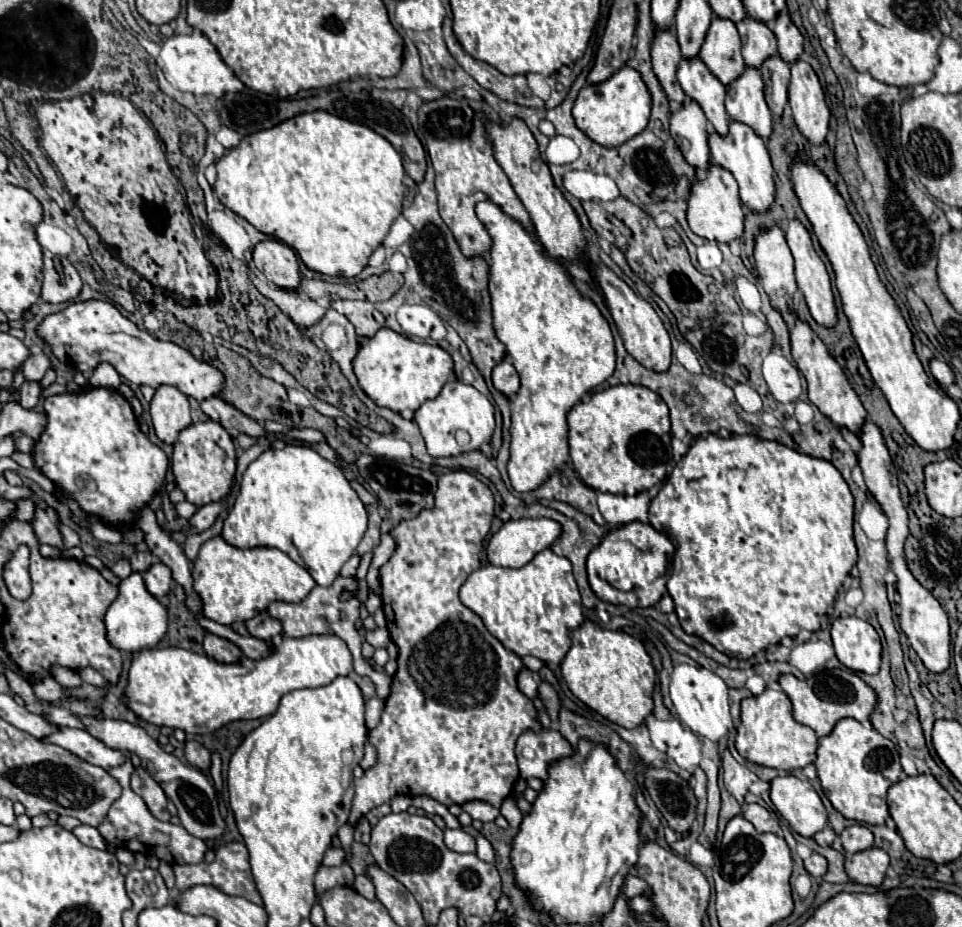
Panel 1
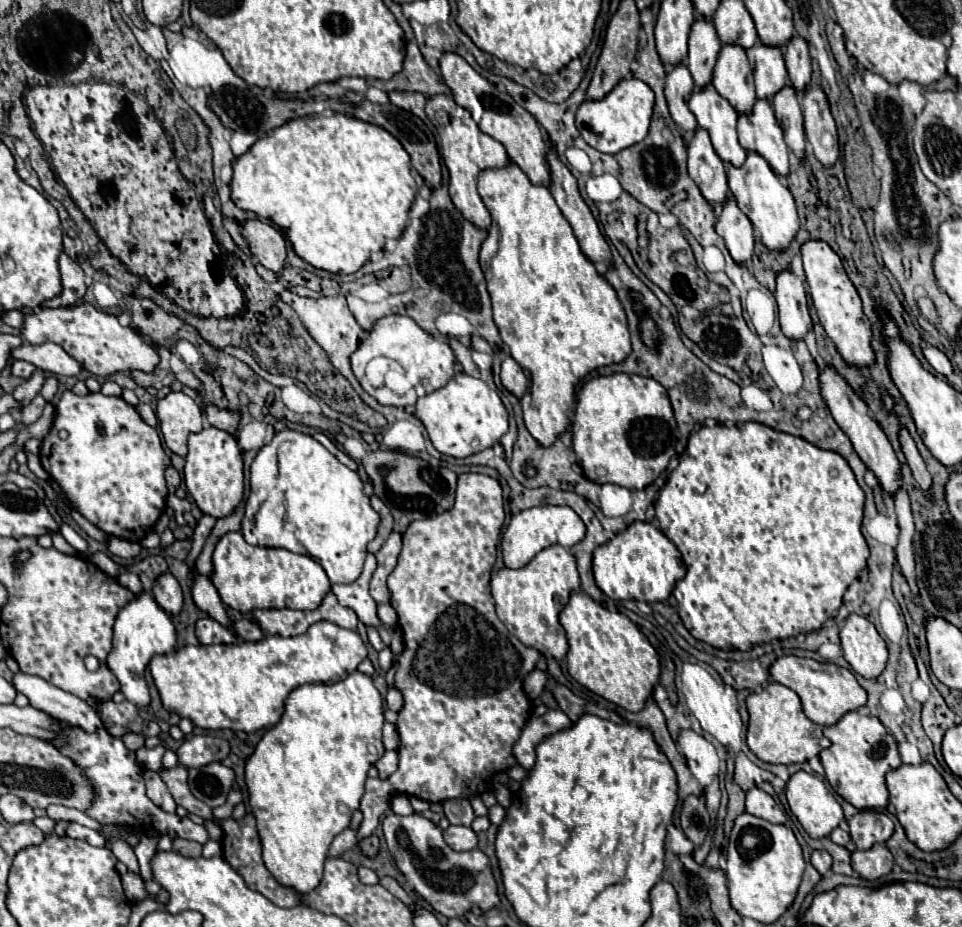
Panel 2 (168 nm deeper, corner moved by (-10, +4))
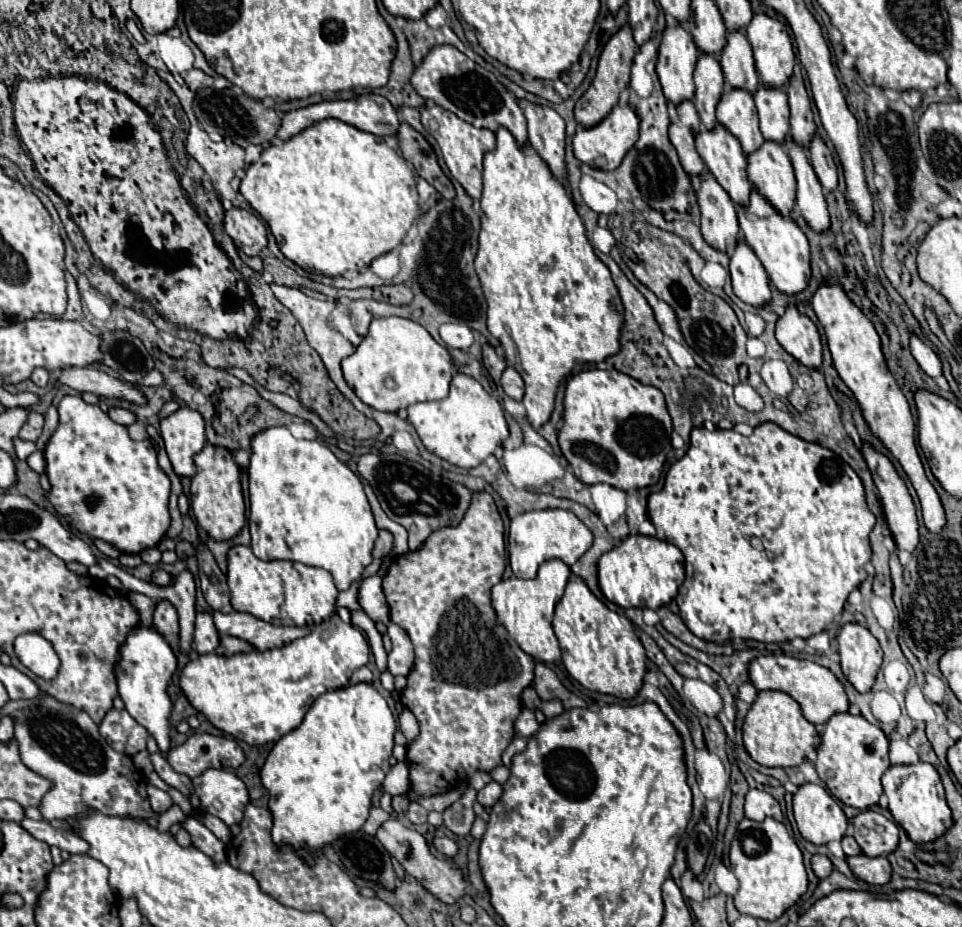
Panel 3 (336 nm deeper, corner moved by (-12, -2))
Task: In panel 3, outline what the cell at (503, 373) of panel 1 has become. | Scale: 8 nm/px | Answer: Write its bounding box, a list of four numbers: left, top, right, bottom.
[500,366,524,400]

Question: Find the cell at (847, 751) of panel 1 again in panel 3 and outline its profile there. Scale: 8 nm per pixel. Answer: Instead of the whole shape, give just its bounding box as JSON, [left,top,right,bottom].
[814,712,892,810]

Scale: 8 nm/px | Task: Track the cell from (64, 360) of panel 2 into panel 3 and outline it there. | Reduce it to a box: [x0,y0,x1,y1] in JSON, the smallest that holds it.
[58,366,146,404]

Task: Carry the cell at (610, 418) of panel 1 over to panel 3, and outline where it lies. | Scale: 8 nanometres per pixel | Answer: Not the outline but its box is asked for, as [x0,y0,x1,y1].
[558,370,672,492]

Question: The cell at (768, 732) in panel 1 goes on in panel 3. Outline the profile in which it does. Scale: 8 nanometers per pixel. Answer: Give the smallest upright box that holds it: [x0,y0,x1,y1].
[742,690,820,768]

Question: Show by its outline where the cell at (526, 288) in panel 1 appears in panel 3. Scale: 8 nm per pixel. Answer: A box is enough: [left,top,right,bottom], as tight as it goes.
[474,128,622,430]

